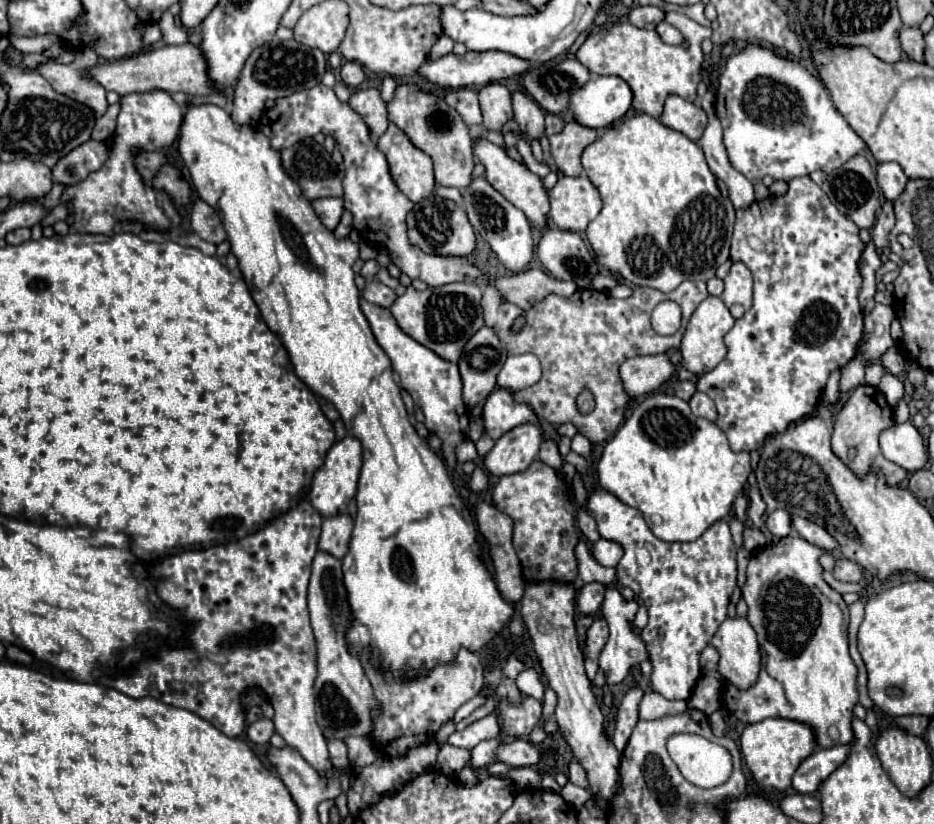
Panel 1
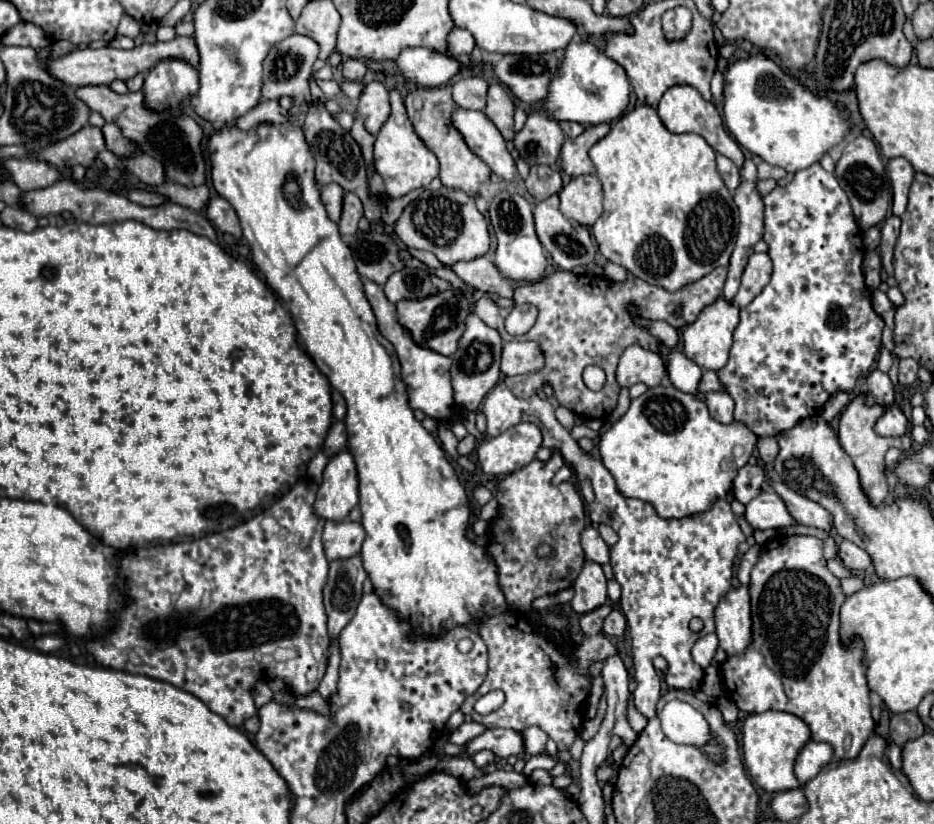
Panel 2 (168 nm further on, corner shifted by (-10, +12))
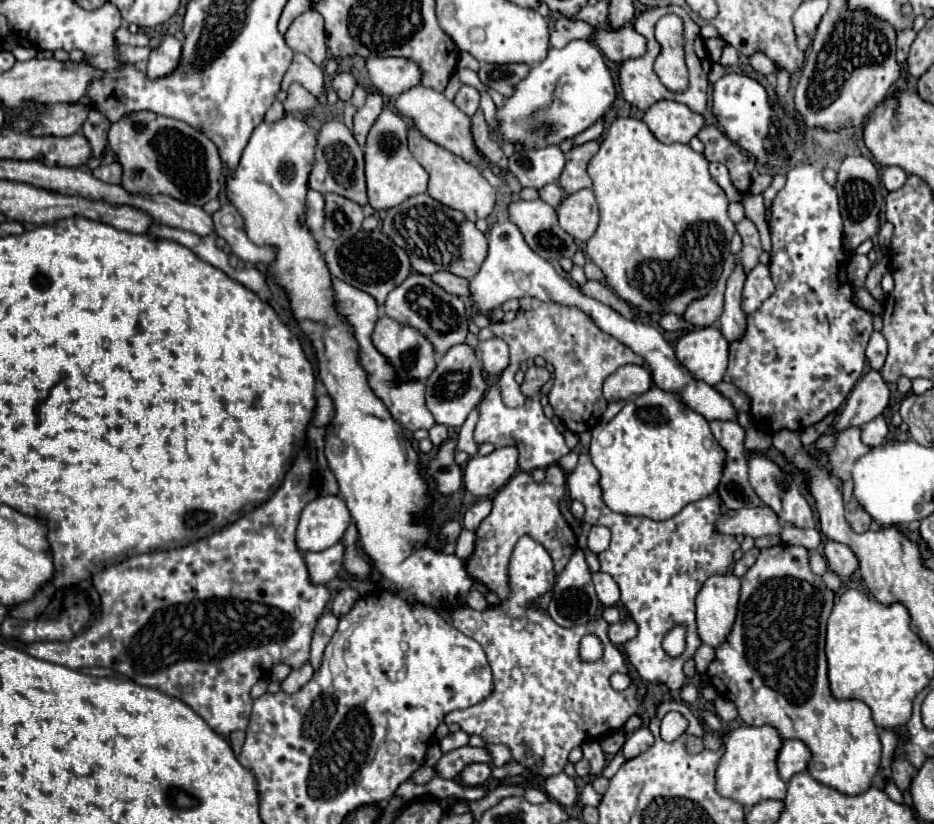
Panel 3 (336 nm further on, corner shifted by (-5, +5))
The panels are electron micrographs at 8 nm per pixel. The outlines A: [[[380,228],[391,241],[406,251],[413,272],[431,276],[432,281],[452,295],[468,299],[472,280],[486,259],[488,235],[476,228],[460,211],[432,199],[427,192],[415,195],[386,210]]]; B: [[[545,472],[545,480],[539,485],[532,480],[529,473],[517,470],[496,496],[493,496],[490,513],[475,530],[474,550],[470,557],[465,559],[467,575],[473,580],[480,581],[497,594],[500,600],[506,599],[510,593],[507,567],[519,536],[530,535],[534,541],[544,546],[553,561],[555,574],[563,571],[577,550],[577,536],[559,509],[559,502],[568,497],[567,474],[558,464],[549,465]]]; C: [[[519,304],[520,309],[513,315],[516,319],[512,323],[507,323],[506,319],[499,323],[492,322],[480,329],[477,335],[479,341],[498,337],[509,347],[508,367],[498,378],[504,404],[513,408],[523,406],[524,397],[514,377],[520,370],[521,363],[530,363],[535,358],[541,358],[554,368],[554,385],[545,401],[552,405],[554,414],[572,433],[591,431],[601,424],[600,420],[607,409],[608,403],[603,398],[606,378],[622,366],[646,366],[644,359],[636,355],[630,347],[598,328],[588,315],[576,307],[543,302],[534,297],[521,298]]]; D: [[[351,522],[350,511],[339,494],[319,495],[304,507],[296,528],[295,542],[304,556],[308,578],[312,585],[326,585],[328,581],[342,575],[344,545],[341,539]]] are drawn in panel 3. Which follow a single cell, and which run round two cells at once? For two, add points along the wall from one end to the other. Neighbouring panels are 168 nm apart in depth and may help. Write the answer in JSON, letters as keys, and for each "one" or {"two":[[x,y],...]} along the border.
{"A":{"two":[[431,276],[440,270],[447,270],[468,280]]},"B":"one","C":"one","D":{"two":[[341,542],[336,542],[323,550],[307,551],[303,554]]}}

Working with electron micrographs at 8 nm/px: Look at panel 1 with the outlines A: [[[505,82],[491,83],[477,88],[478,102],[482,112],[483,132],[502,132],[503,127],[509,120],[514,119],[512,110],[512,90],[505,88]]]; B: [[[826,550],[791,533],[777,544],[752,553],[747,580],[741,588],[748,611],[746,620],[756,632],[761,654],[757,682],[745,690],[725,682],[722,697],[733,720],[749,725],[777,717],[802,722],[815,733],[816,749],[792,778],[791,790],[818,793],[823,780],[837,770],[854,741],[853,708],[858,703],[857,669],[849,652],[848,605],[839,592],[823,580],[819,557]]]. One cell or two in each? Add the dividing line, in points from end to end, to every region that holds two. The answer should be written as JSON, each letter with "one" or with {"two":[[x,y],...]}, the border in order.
{"A":"one","B":{"two":[[851,743],[833,746],[816,749]]}}

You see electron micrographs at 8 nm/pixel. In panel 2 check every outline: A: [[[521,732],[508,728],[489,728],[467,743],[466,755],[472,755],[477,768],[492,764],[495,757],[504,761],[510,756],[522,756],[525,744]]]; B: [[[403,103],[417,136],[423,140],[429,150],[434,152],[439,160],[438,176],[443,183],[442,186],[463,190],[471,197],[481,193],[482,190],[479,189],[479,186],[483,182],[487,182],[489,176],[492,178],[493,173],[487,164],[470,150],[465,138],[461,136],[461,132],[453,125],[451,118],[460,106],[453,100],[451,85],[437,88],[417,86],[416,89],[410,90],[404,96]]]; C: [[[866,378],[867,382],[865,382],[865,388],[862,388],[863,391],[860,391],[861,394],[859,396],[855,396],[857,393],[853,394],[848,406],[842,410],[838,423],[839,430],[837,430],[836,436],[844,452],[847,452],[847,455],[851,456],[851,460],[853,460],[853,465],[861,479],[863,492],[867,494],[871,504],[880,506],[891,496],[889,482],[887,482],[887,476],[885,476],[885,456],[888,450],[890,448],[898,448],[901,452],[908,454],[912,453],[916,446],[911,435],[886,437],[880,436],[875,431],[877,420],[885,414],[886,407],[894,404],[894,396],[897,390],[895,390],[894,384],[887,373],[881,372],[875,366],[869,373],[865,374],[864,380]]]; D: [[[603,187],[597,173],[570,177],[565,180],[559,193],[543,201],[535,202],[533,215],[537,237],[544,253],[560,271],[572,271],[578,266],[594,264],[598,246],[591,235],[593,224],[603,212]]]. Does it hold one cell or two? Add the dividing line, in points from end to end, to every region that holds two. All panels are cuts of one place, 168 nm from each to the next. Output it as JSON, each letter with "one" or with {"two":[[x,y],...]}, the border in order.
{"A":{"two":[[471,754],[481,749],[490,749],[496,755]]},"B":"one","C":{"two":[[862,391],[865,393],[865,400],[869,404],[876,402],[881,403],[885,407]]},"D":{"two":[[558,193],[560,211],[568,219],[590,229]]}}

